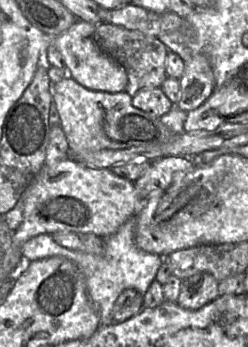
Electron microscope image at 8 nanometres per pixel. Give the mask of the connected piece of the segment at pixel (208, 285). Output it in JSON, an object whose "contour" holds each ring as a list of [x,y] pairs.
{"contour":[[[202,272],[182,279],[177,304],[183,309],[198,310],[219,296],[219,281]]]}

